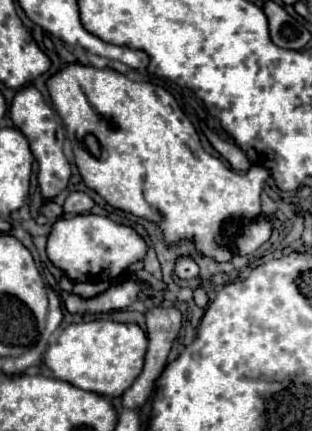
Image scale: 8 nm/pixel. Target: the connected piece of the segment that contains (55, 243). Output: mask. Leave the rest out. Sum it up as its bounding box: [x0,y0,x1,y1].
[48,215,146,283]

